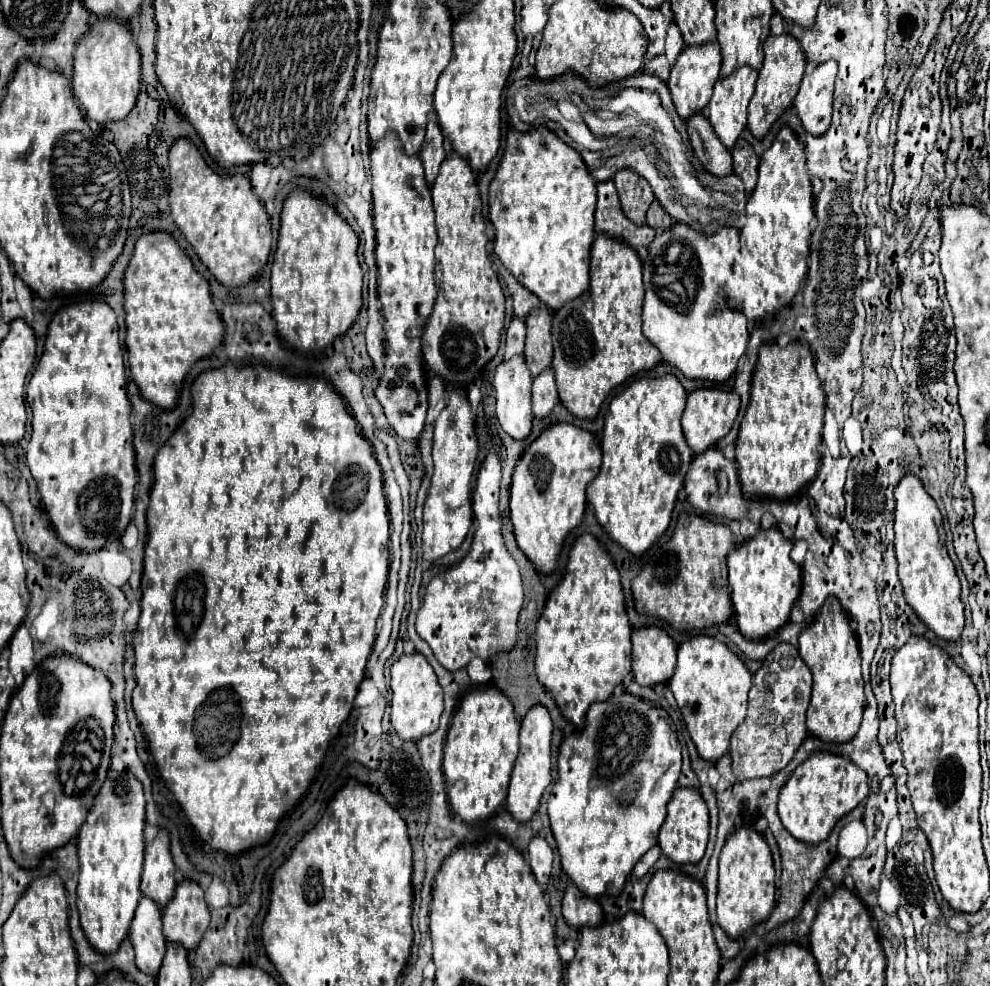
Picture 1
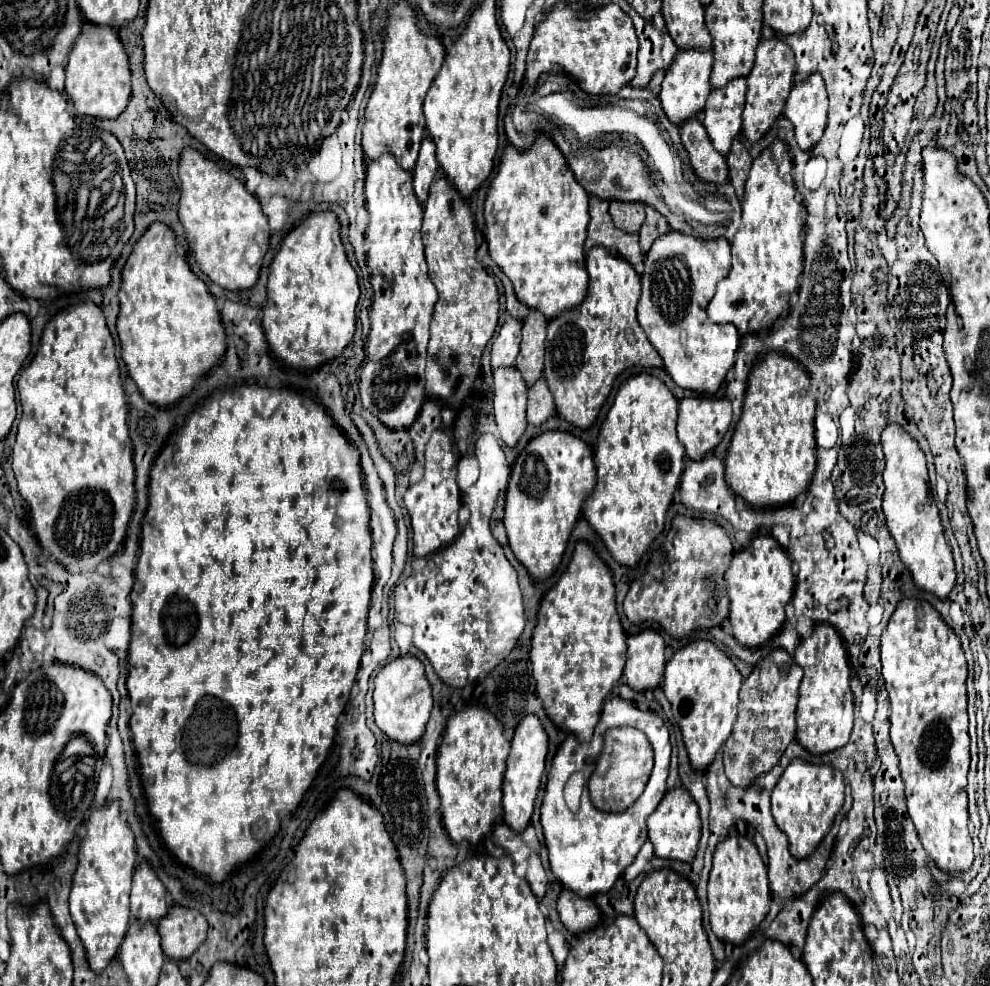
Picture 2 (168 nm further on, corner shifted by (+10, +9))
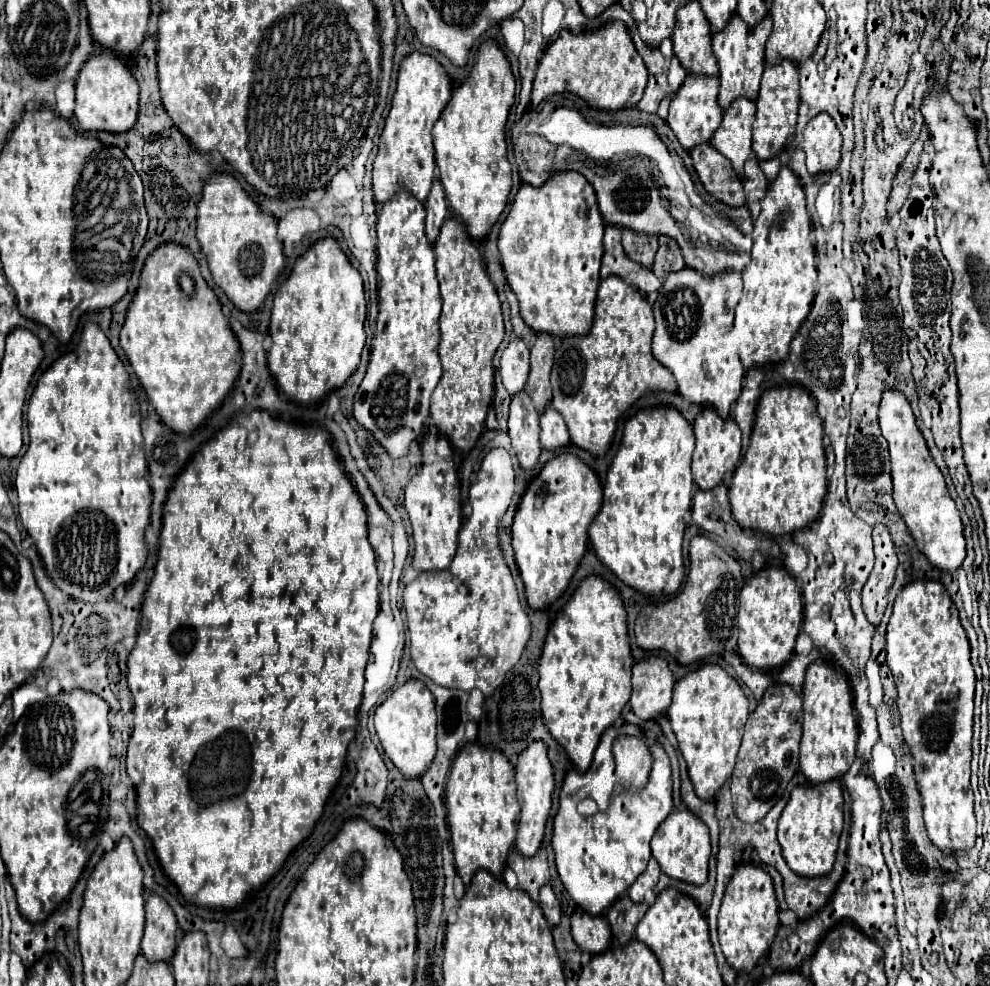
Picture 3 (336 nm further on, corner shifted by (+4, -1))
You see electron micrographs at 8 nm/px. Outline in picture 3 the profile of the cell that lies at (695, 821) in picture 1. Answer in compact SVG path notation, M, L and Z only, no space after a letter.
M676 810L666 816L662 826L658 826L652 838L652 856L658 860L664 874L690 884L704 884L708 878L708 858L710 858L710 836L706 826L690 810Z

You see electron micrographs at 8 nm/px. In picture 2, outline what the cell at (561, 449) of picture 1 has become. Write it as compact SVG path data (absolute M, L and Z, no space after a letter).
M544 432L532 438L518 456L506 492L504 526L514 556L534 580L550 578L560 566L582 504L594 486L594 452L586 442L568 432Z

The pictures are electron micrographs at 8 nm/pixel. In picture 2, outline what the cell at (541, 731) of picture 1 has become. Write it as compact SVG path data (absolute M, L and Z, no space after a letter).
M526 716L514 732L512 750L508 756L508 768L504 776L504 822L514 832L522 832L522 828L530 824L534 812L534 800L546 766L546 754L548 754L548 736L540 720L536 720L536 716Z

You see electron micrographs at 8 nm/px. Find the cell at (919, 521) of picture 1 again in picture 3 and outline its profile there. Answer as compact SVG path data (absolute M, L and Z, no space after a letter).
M886 390L880 402L878 420L882 436L890 446L890 464L892 464L892 482L894 482L894 502L906 522L910 536L914 538L918 550L928 558L930 566L940 572L956 572L966 558L966 542L962 536L962 522L956 510L954 500L946 490L942 472L934 464L924 436L920 434L912 408L902 392Z

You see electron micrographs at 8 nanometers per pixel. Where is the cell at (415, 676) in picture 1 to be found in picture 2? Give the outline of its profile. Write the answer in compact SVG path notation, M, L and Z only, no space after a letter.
M404 656L388 662L374 682L374 722L376 726L398 744L416 744L430 718L432 710L432 686L424 676L424 666L414 656Z

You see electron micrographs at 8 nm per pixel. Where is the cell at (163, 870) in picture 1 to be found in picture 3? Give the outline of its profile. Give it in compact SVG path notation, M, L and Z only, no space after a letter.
M156 892L146 896L146 928L142 936L142 954L148 962L170 960L176 948L176 916L168 902Z

